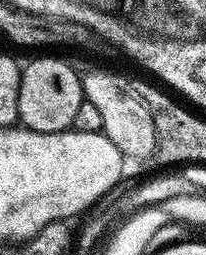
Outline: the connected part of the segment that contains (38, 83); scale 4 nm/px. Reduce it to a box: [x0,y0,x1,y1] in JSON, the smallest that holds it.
[19,53,84,133]

